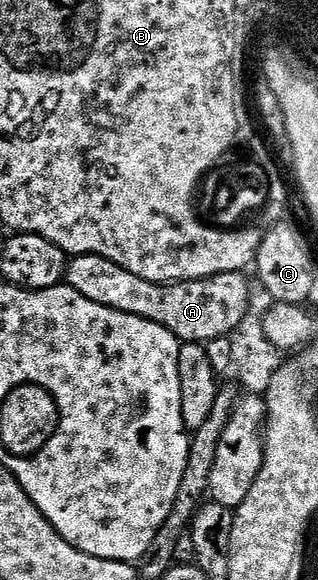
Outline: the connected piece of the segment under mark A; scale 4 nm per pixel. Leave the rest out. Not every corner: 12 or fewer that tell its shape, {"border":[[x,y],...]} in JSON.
{"border":[[99,255],[65,281],[91,303],[167,327],[228,338],[250,316],[244,272],[151,283]]}

